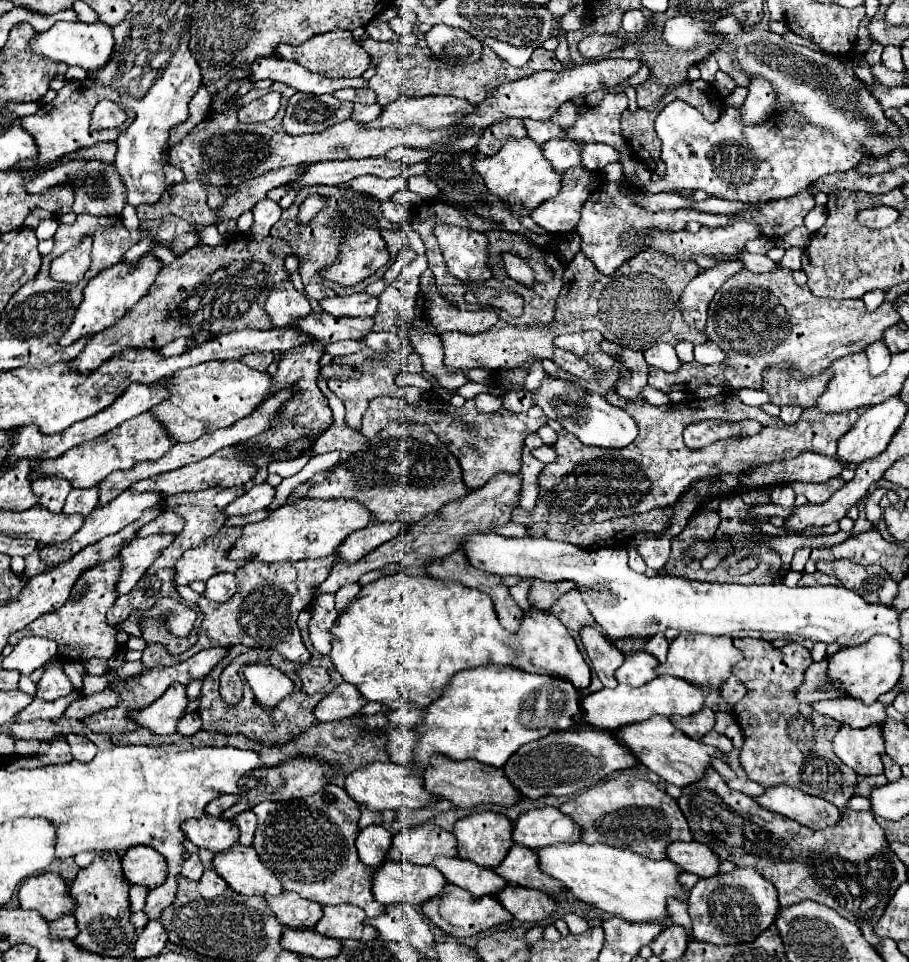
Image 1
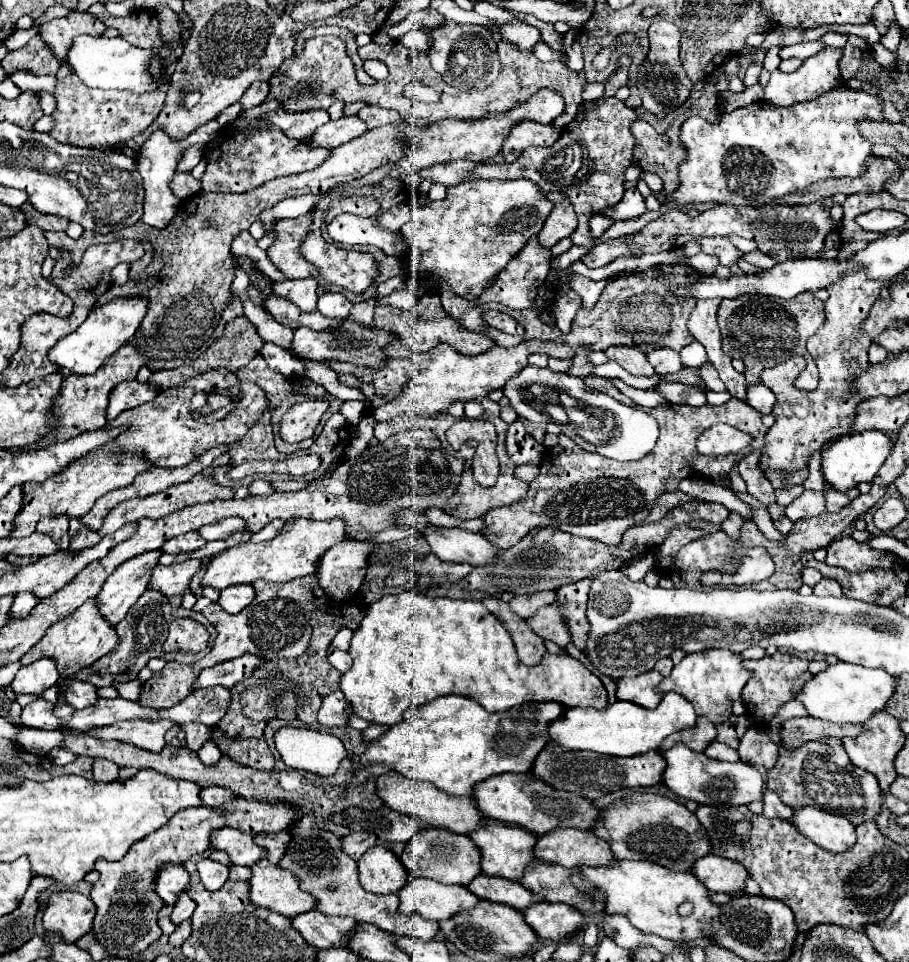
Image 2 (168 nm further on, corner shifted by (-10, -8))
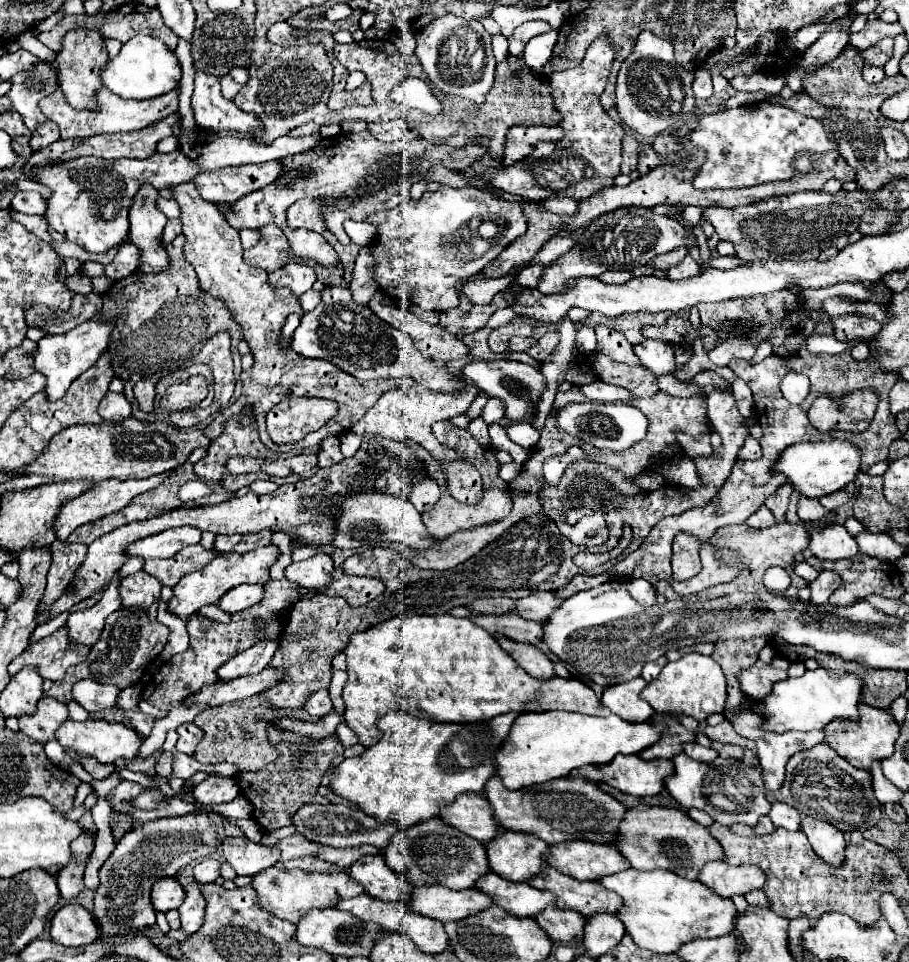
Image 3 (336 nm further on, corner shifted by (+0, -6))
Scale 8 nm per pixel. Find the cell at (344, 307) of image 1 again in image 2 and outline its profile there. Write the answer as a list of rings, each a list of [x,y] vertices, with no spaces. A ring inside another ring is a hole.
[[[323,292],[317,302],[317,310],[329,318],[345,318],[347,316],[347,298],[341,292]]]

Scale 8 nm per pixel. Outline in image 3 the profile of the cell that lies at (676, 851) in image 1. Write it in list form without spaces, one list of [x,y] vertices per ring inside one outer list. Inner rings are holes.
[[[723,860],[705,864],[697,878],[725,898],[735,894],[743,896],[753,888],[761,888],[765,882],[765,874],[757,866],[729,866]]]

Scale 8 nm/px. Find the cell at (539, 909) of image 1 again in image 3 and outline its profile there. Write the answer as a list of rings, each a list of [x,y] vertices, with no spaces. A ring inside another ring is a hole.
[[[547,906],[541,914],[535,916],[535,922],[555,944],[571,944],[583,940],[585,920],[587,918],[575,910],[561,910],[555,906]]]

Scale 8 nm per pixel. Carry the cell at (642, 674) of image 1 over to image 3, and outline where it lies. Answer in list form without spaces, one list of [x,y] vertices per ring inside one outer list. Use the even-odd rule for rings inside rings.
[[[641,676],[625,682],[625,684],[609,686],[603,692],[601,702],[605,708],[609,708],[613,714],[621,716],[627,722],[645,722],[655,714],[655,710],[645,700],[639,698],[639,694],[645,686],[647,686],[647,682]]]

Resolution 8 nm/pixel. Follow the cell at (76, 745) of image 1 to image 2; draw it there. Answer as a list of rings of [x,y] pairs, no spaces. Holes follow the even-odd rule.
[[[95,758],[95,768],[93,768],[93,778],[99,782],[113,782],[119,774],[119,766],[105,760],[105,758]]]

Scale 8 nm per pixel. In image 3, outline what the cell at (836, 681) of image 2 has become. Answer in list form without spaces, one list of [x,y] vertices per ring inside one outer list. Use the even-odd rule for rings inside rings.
[[[825,668],[807,670],[799,678],[787,678],[773,686],[771,694],[763,700],[765,728],[771,732],[787,732],[787,730],[809,732],[825,728],[829,722],[837,718],[855,720],[857,706],[861,704],[861,694],[863,694],[863,680],[857,674],[847,672],[841,678],[833,678]]]

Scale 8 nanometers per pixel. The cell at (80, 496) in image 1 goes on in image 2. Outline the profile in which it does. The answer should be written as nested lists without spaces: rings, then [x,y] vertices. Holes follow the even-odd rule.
[[[71,520],[71,524],[69,524],[69,540],[71,540],[69,550],[71,552],[81,552],[85,548],[95,546],[101,540],[101,536],[97,532],[91,532],[89,528],[83,528],[83,524],[79,520]]]

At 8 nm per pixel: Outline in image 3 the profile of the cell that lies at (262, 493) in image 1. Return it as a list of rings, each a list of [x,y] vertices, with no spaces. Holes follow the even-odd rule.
[[[183,526],[183,528],[173,528],[165,530],[159,534],[153,534],[149,538],[133,542],[127,552],[131,556],[141,556],[141,558],[171,558],[177,554],[181,548],[189,544],[197,544],[201,540],[201,530],[195,526]]]

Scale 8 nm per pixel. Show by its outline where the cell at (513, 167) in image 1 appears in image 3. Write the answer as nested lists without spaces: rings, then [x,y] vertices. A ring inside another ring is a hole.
[[[441,184],[435,192],[425,192],[417,202],[407,200],[391,210],[377,212],[373,220],[379,224],[375,244],[371,244],[371,252],[377,260],[373,276],[375,282],[389,298],[407,298],[421,310],[433,312],[457,308],[457,282],[481,272],[493,258],[497,258],[497,254],[501,254],[501,250],[505,250],[527,230],[527,218],[519,202],[501,200],[477,186],[453,188],[447,184]]]

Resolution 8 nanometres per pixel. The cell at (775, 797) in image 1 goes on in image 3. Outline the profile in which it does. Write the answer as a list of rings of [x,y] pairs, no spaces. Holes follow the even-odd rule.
[[[801,818],[801,830],[809,838],[813,850],[829,864],[839,866],[845,860],[845,838],[839,828],[815,818]]]

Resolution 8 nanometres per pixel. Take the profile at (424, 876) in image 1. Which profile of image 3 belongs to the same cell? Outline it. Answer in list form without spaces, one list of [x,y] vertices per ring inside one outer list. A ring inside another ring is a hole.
[[[447,886],[413,888],[411,900],[409,900],[409,906],[413,912],[441,920],[441,922],[461,920],[491,904],[493,900],[475,888],[457,892],[457,890],[449,890]]]

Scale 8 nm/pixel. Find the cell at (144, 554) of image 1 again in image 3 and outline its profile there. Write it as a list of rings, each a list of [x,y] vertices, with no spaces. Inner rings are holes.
[[[115,572],[115,576],[111,578],[111,584],[105,588],[101,600],[85,610],[77,610],[69,614],[67,620],[67,628],[69,628],[69,638],[77,644],[95,644],[101,636],[105,618],[121,608],[121,594],[117,590],[117,586],[121,584],[121,576],[119,572]]]

